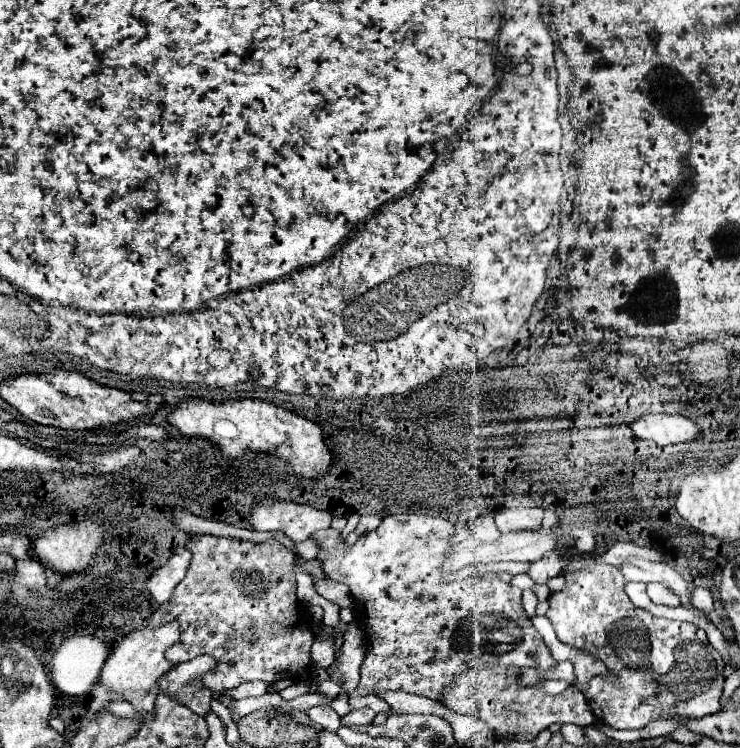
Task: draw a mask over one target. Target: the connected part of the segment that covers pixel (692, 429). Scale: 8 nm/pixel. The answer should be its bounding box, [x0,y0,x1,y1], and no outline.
[629,413,699,445]

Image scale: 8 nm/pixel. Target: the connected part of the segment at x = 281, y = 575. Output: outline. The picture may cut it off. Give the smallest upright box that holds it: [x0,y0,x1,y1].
[149,533,315,693]

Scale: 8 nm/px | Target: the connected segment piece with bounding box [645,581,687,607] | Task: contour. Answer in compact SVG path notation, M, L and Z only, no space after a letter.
M649 581L649 583L645 584L647 585L647 594L655 605L668 607L677 607L681 605L687 607L687 605L681 603L681 597L679 597L679 595L673 593L662 583L659 583L659 581Z

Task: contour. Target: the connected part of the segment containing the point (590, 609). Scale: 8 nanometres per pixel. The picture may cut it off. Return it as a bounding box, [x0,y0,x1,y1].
[547,563,723,729]

